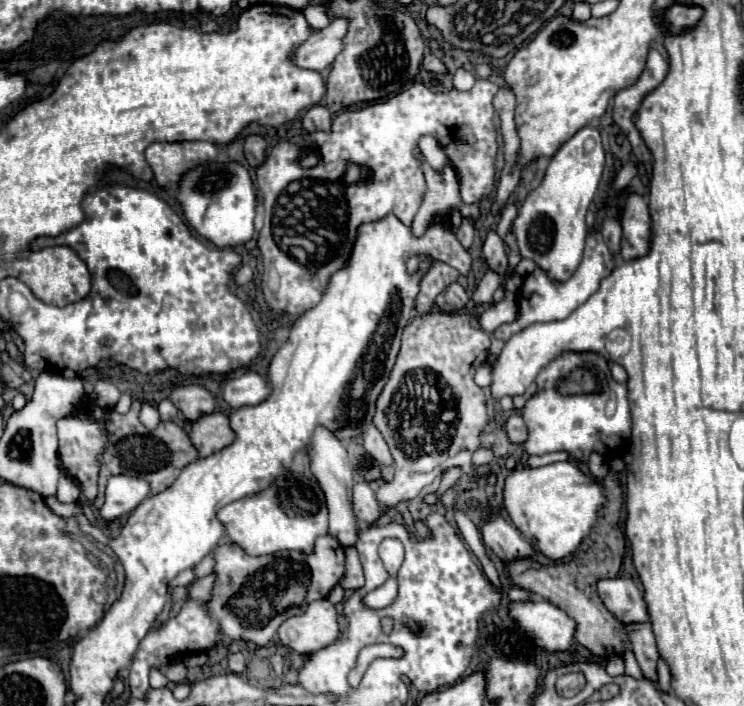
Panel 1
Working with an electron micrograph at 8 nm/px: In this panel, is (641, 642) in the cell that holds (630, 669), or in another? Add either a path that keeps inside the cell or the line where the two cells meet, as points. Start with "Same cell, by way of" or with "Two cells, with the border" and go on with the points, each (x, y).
Two cells, with the border (630, 648), (632, 652), (634, 652), (634, 656), (636, 656), (638, 664), (640, 664), (642, 674), (644, 674), (644, 678)

